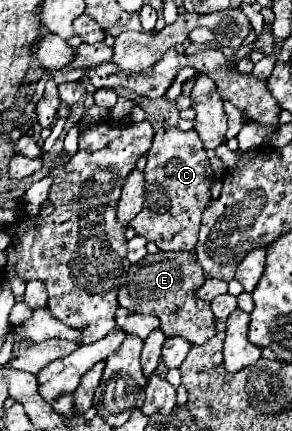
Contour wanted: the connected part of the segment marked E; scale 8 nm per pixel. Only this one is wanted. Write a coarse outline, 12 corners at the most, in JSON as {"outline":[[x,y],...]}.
{"outline":[[181,254],[131,264],[119,306],[155,314],[165,336],[205,344],[211,302],[205,272]]}

